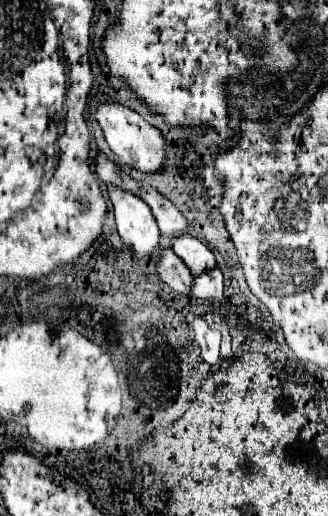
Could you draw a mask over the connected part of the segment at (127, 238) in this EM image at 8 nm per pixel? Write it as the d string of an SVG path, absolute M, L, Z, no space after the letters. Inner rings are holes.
M112 187L108 193L114 205L116 229L122 241L138 259L152 259L154 251L160 249L160 231L150 207L132 193Z

